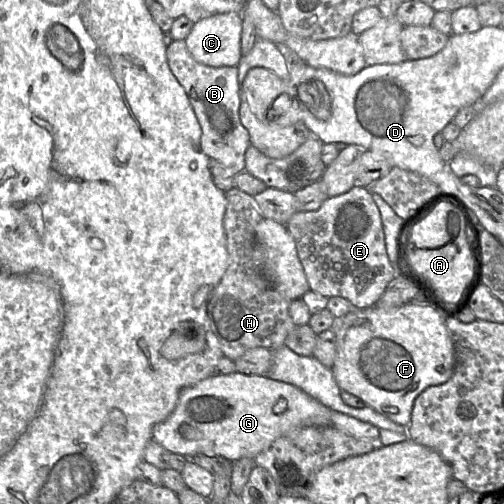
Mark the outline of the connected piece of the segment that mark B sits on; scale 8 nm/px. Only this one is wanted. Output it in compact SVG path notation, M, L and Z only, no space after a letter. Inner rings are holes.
M167 36L166 57L169 68L183 87L201 127L201 150L216 159L232 176L245 170L245 152L250 136L240 121L240 84L238 67L211 67L197 62L189 53L185 40L172 40Z

